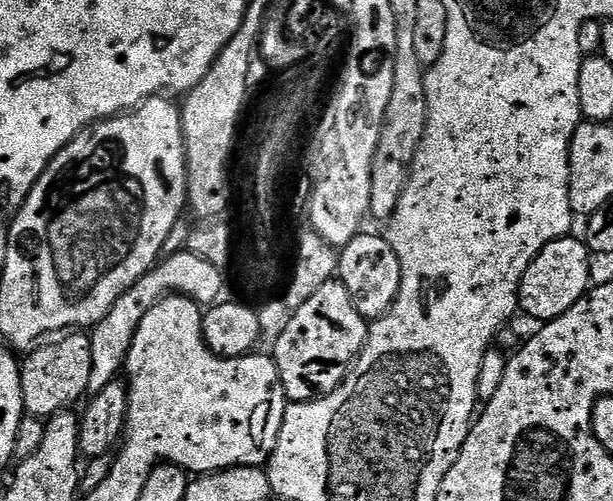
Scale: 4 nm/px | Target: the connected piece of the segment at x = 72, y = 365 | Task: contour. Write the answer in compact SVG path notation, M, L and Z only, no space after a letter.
M82 332L69 333L62 342L35 347L21 363L23 409L33 417L49 418L69 409L90 390L92 350L89 337Z

